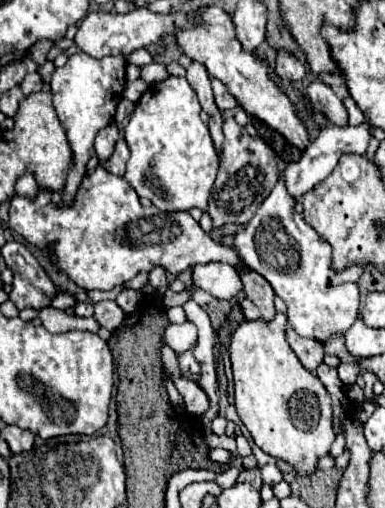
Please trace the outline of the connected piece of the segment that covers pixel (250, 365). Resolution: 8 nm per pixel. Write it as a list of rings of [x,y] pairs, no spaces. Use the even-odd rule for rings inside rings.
[[[276,313],[272,321],[266,319],[254,319],[254,321],[242,321],[234,333],[230,343],[230,361],[232,361],[232,375],[236,385],[236,409],[250,431],[254,443],[266,451],[272,457],[284,459],[292,463],[300,473],[310,475],[316,471],[316,459],[322,455],[328,455],[328,449],[334,441],[332,431],[332,407],[330,407],[330,395],[322,387],[322,381],[306,371],[302,363],[296,359],[294,351],[290,349],[286,341],[286,315]]]

